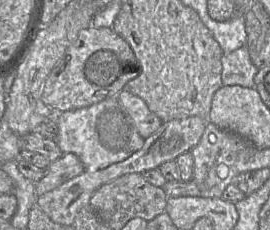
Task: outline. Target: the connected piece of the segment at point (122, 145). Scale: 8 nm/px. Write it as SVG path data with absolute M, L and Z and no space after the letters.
M116 97L107 98L89 107L55 114L58 133L55 142L65 153L74 153L87 171L104 169L121 162L139 150L144 139L136 130L129 114Z

